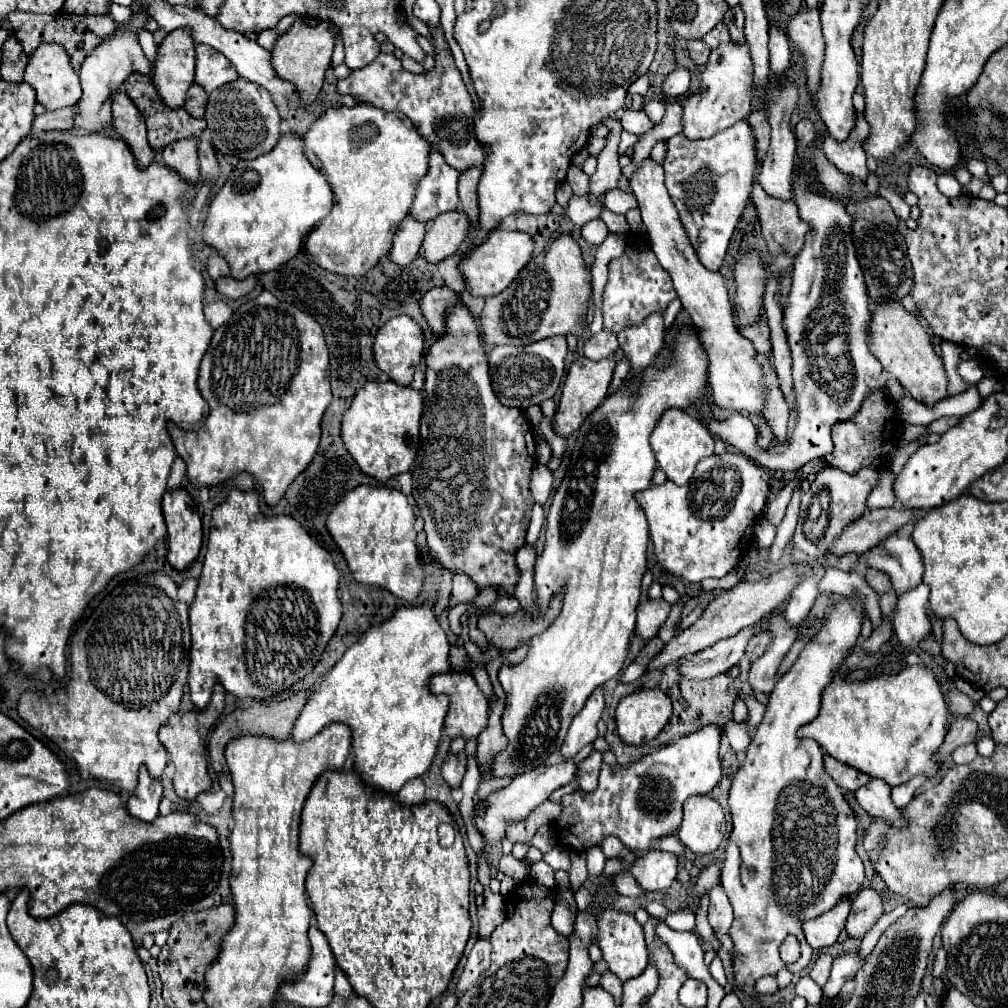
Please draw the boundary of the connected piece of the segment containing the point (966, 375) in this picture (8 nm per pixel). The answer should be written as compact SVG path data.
M969 359L969 361L959 361L957 365L957 373L963 377L965 383L969 385L977 385L981 379L983 379L983 367L975 361L975 359Z

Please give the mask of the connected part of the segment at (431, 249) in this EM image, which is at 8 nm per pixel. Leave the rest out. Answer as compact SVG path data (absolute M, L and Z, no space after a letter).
M441 213L427 229L421 253L429 263L439 263L449 255L455 255L467 239L471 221L465 213Z

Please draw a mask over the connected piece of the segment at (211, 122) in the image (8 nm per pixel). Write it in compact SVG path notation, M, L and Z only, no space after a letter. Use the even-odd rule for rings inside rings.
M237 79L229 85L223 85L221 89L215 89L209 95L205 121L213 135L215 149L227 155L237 155L241 159L255 159L271 151L277 139L281 137L281 117L271 95L267 93L267 89L261 89L261 85L245 79Z

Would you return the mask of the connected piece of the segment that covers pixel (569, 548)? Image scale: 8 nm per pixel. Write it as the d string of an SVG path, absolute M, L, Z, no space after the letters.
M681 325L671 345L663 345L657 359L667 361L663 369L649 365L641 375L643 381L625 379L605 401L587 415L583 425L575 431L575 445L569 457L569 467L547 515L545 549L535 561L535 593L537 605L545 607L553 593L565 591L563 609L547 631L531 637L527 657L513 665L499 669L499 683L507 693L503 711L503 731L509 739L505 751L495 755L495 777L521 775L545 763L547 755L557 751L565 739L571 719L583 709L589 695L605 681L613 679L629 653L629 643L635 631L635 607L639 603L641 579L647 571L647 519L635 501L635 493L653 485L657 459L649 445L651 431L665 409L691 409L699 405L707 391L707 353L701 345L701 333L693 325Z

